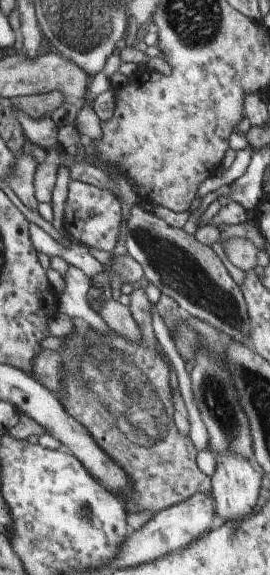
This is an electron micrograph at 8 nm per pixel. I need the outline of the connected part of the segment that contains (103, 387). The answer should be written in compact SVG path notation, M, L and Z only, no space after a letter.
M135 286L129 294L128 310L136 321L141 332L141 344L135 345L122 338L117 333L106 335L94 331L86 322L74 319L74 332L65 338L62 352L43 350L35 357L33 363L33 378L58 396L58 367L62 366L62 376L66 387L67 398L64 400L64 409L79 423L86 427L97 445L116 463L131 480L131 490L122 501L126 512L150 510L152 512L181 503L194 493L210 496L211 477L204 475L194 462L197 450L194 449L188 436L183 437L173 423L173 402L171 389L168 385L168 365L156 352L156 339L152 332L150 310L152 305L144 289Z

